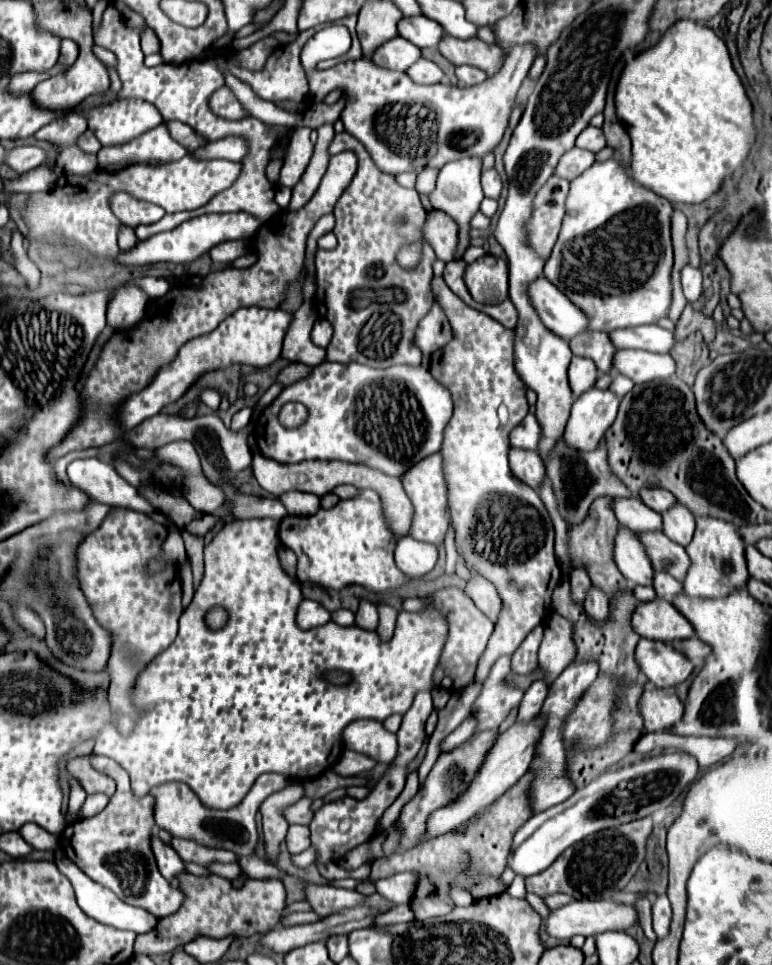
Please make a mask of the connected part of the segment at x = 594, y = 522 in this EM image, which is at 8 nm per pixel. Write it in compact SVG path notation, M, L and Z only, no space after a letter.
M600 496L592 502L592 508L586 516L586 520L578 526L570 528L570 556L574 560L574 566L586 566L588 574L592 578L594 584L598 584L600 588L604 588L604 592L608 592L608 596L612 596L612 592L616 592L616 588L624 588L626 578L618 572L614 560L612 560L612 544L614 544L614 534L618 528L618 520L614 516L612 510L612 496Z

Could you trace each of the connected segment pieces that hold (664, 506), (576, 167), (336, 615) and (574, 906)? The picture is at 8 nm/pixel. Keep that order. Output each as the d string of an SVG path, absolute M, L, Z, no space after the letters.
M644 488L644 492L640 492L640 498L644 500L644 504L648 504L652 510L660 514L676 504L676 498L662 488Z
M572 148L570 152L566 152L558 166L556 166L556 176L560 178L566 178L566 180L574 180L578 178L584 170L588 170L592 164L594 164L594 154L588 152L588 150L582 150L582 148Z
M336 610L336 612L332 612L332 622L340 624L340 626L352 626L354 624L354 612L350 612L350 610Z
M574 900L566 906L560 906L544 918L544 928L546 932L560 940L568 942L572 936L582 934L582 936L598 936L600 932L610 932L610 930L626 930L638 920L636 910L626 904L616 904L612 900Z

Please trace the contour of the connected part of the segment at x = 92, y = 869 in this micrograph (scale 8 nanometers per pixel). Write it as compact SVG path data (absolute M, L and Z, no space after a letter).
M90 754L90 764L98 772L104 772L116 780L116 792L110 798L110 804L96 816L78 820L72 824L70 836L70 858L72 862L94 882L110 888L126 904L148 910L160 919L174 914L182 900L184 892L171 884L158 872L154 852L150 850L154 822L154 798L134 798L130 790L130 774L116 764L112 758Z

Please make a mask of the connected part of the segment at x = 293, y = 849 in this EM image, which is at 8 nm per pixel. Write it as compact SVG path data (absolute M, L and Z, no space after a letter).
M290 826L288 834L286 834L286 844L288 844L288 852L290 854L298 854L302 850L306 850L310 846L310 830L306 826Z

